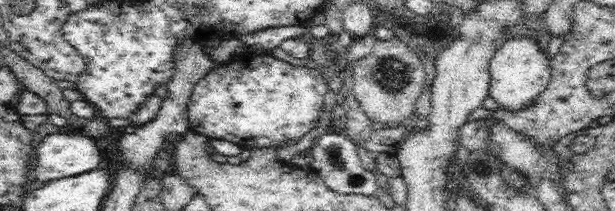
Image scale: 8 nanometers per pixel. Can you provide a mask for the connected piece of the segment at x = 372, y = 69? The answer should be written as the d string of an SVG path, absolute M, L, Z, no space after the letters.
M398 37L392 40L377 39L370 54L360 58L353 68L349 89L370 121L382 123L386 128L394 127L414 112L423 92L426 72L416 50Z

